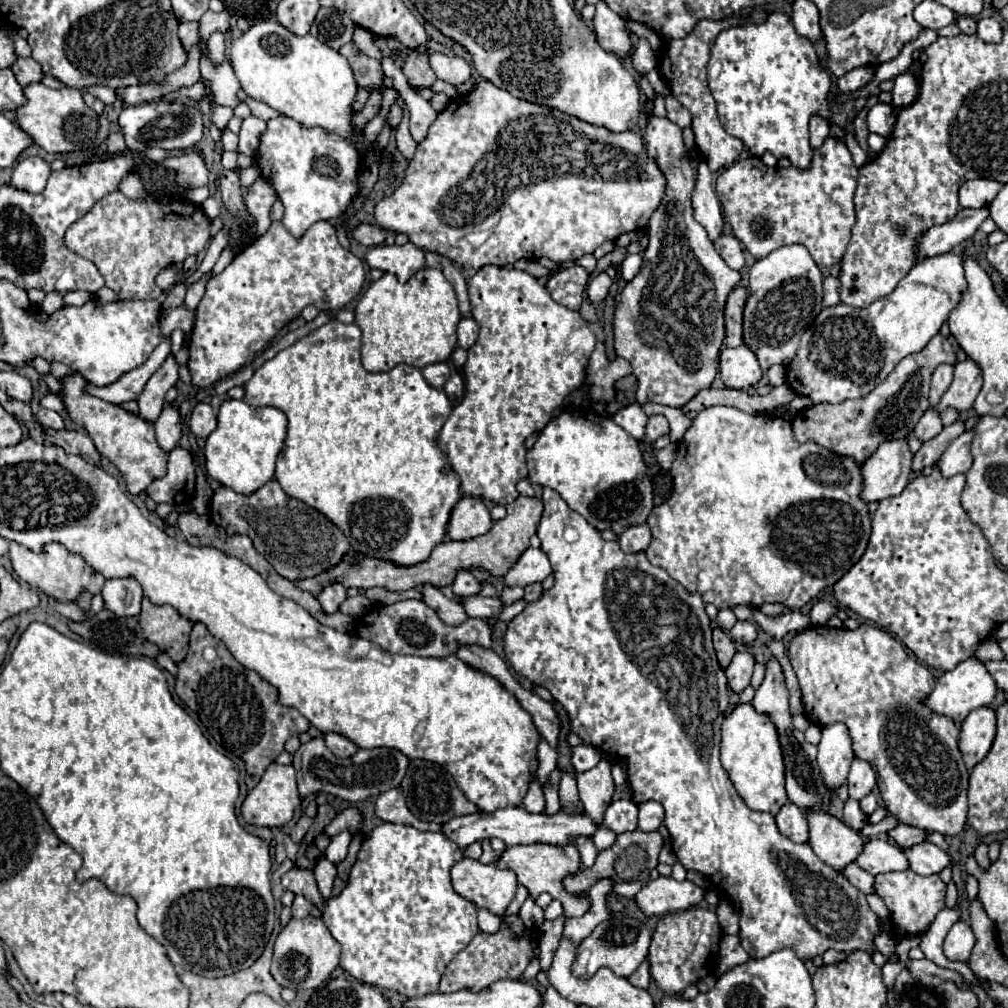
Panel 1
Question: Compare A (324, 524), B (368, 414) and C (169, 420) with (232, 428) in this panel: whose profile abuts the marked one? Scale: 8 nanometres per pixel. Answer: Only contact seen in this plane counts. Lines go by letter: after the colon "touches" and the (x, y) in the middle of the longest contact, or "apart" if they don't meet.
A: touches (243, 493)
B: touches (286, 432)
C: apart

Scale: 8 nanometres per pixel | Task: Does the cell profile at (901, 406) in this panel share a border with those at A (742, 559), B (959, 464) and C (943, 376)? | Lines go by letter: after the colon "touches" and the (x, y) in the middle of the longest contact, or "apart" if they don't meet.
A: touches (821, 445)
B: apart
C: touches (930, 380)

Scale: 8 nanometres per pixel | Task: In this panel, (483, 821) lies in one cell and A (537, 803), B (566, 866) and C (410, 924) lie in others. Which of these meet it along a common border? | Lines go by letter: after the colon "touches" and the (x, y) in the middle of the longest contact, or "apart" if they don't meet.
A: touches (531, 811)
B: touches (541, 843)
C: touches (452, 841)

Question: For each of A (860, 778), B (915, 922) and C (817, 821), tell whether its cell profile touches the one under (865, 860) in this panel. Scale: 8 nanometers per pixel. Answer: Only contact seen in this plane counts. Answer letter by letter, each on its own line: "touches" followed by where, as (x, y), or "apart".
A: apart
B: touches (892, 871)
C: touches (860, 852)

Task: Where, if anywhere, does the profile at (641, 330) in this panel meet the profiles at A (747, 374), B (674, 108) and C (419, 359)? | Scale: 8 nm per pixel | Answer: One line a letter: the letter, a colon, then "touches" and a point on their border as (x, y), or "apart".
A: touches (718, 359)
B: touches (673, 122)
C: apart

